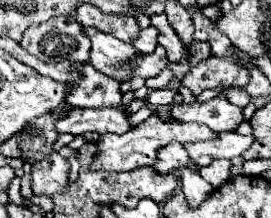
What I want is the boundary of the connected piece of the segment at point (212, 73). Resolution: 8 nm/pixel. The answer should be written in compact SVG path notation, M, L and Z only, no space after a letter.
M207 58L191 68L191 72L181 80L195 96L209 86L245 86L249 82L249 70L231 58Z

